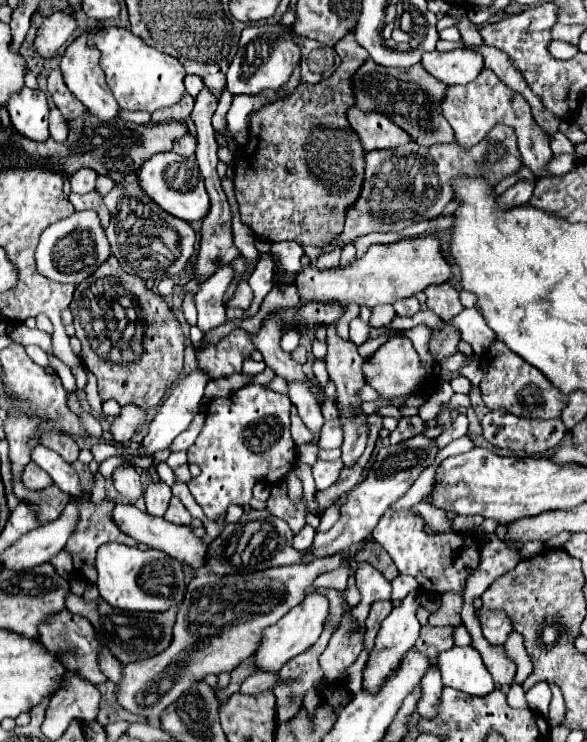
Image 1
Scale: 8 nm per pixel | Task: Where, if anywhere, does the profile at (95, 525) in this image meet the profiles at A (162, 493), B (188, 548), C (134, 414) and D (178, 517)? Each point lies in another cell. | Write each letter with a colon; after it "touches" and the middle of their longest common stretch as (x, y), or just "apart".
A: apart
B: touches (118, 526)
C: apart
D: apart

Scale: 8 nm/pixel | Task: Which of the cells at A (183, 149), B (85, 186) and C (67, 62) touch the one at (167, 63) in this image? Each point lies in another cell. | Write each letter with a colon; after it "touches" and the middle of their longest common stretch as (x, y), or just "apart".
A: apart
B: apart
C: touches (103, 71)

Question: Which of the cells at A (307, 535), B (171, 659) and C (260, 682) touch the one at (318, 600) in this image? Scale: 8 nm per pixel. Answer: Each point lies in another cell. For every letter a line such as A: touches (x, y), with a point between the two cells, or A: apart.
A: apart
B: touches (275, 623)
C: touches (269, 672)

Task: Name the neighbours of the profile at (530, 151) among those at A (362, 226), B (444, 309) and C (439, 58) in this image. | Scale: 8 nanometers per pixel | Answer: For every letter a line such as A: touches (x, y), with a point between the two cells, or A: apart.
A: touches (487, 136)
B: apart
C: touches (470, 82)

